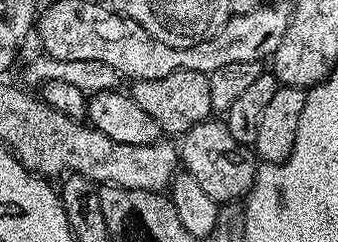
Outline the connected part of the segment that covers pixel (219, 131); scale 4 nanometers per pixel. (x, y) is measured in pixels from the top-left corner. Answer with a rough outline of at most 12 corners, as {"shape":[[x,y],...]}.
{"shape":[[216,118],[179,139],[179,163],[218,205],[244,200],[259,166]]}

